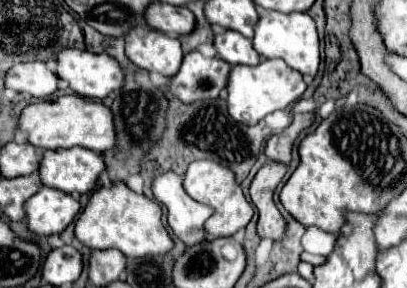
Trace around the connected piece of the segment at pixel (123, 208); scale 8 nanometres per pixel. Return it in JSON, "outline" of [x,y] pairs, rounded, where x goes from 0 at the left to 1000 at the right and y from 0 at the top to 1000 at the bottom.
{"outline":[[[285,625],[275,646],[246,646],[226,667],[211,722],[197,736],[182,792],[187,826],[221,868],[290,861],[314,896],[364,882],[408,882],[428,847],[398,778],[398,722],[354,674],[324,667],[305,632]]]}

